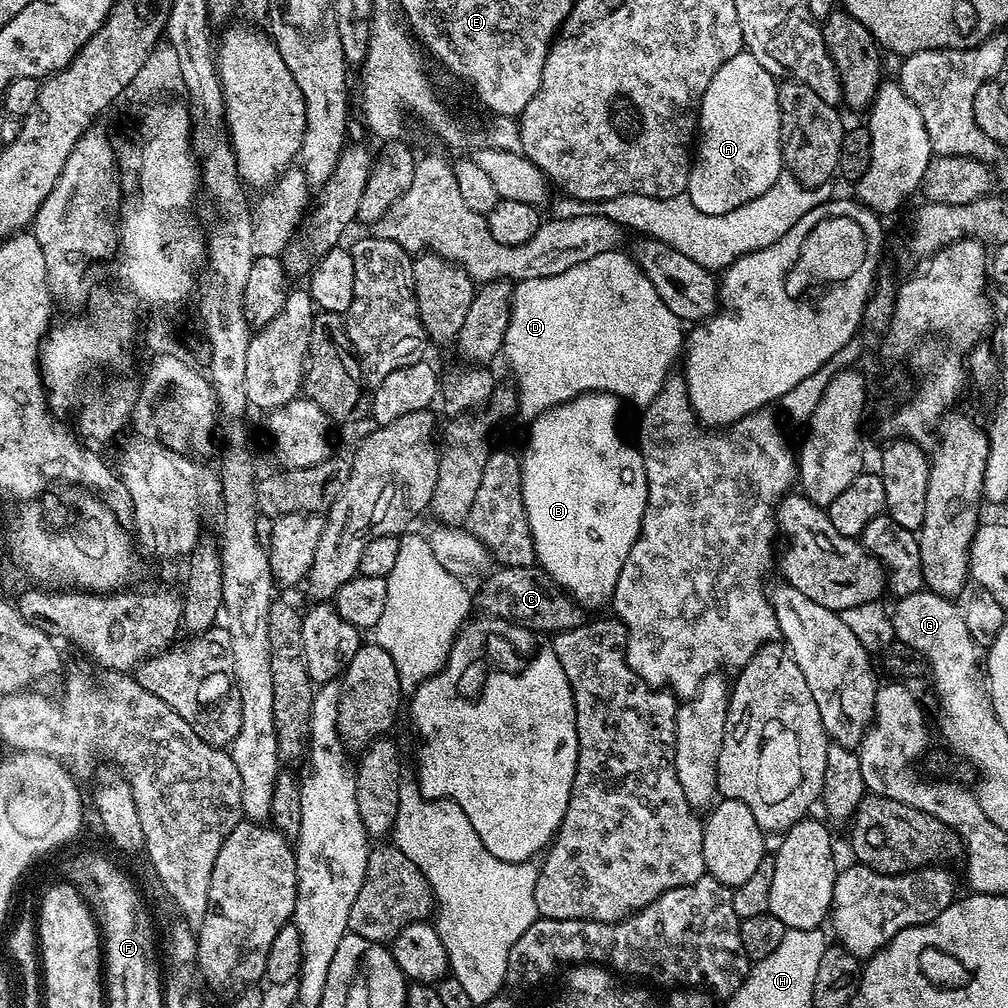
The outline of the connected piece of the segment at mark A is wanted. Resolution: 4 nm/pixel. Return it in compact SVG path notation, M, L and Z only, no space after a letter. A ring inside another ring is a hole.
M745 50L734 54L706 86L698 109L698 143L687 196L703 214L726 214L770 189L784 168L777 77Z

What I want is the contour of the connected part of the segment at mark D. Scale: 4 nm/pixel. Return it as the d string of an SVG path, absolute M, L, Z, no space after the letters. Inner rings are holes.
M613 250L597 256L589 255L587 259L580 260L577 264L570 265L569 268L561 267L547 276L521 280L513 289L512 313L510 314L502 352L505 357L508 355L508 360L512 363L512 372L517 376L514 384L518 389L518 416L521 416L525 422L537 420L546 410L550 410L567 400L573 400L575 396L580 396L583 392L608 392L612 396L620 397L621 401L628 403L629 400L632 404L647 406L650 402L654 402L654 398L662 390L665 380L673 371L672 363L675 360L677 363L678 357L681 355L682 345L686 340L685 329L680 329L683 328L681 321L676 319L670 306L666 306L662 302L662 298L658 298L658 290L654 290L650 278L646 278L646 274L640 269L640 265L632 259L631 255L624 250Z

